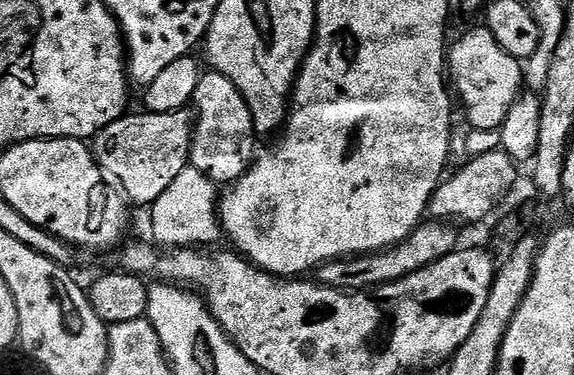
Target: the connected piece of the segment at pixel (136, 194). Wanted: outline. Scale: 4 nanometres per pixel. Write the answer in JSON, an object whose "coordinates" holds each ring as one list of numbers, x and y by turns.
{"coordinates":[[180,109,177,113,139,112,129,112,107,125,96,134,90,148,105,178,115,182,119,192,133,206,151,207,158,195,174,183,174,178,189,168,194,117,188,109]]}

